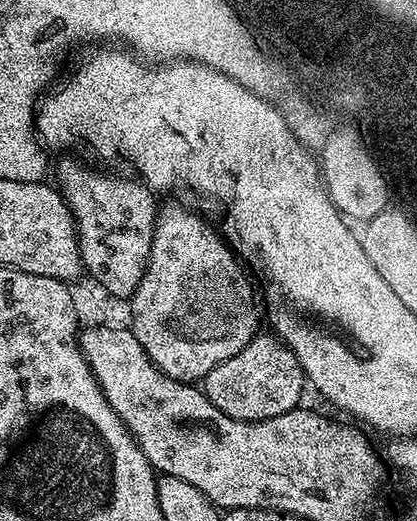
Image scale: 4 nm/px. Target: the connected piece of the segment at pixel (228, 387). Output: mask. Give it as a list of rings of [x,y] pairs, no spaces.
[[[256,335],[237,355],[225,359],[201,382],[210,401],[225,415],[242,421],[260,421],[273,415],[287,413],[300,404],[299,396],[305,389],[303,369],[297,355],[274,335]]]

